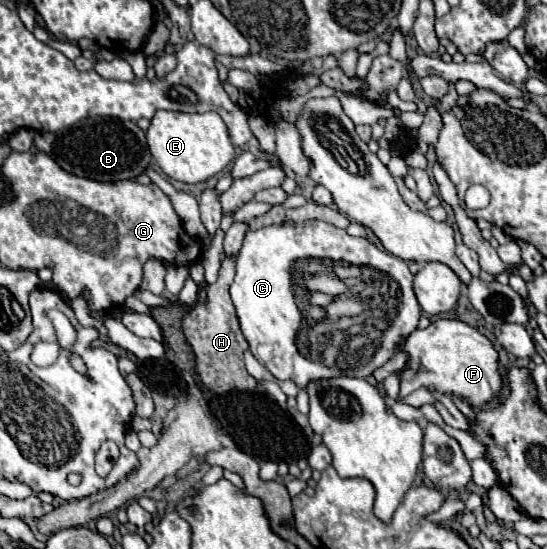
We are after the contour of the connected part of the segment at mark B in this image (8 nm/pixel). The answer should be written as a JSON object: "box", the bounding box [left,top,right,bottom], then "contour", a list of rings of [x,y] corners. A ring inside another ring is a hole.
{"box":[35,118,153,182],"contour":[[[89,118],[75,124],[69,132],[51,134],[51,132],[37,132],[35,146],[39,152],[53,156],[53,160],[65,170],[81,178],[101,180],[101,182],[123,182],[123,180],[137,180],[137,176],[145,174],[153,156],[147,146],[145,132],[129,120],[117,118]]]}

